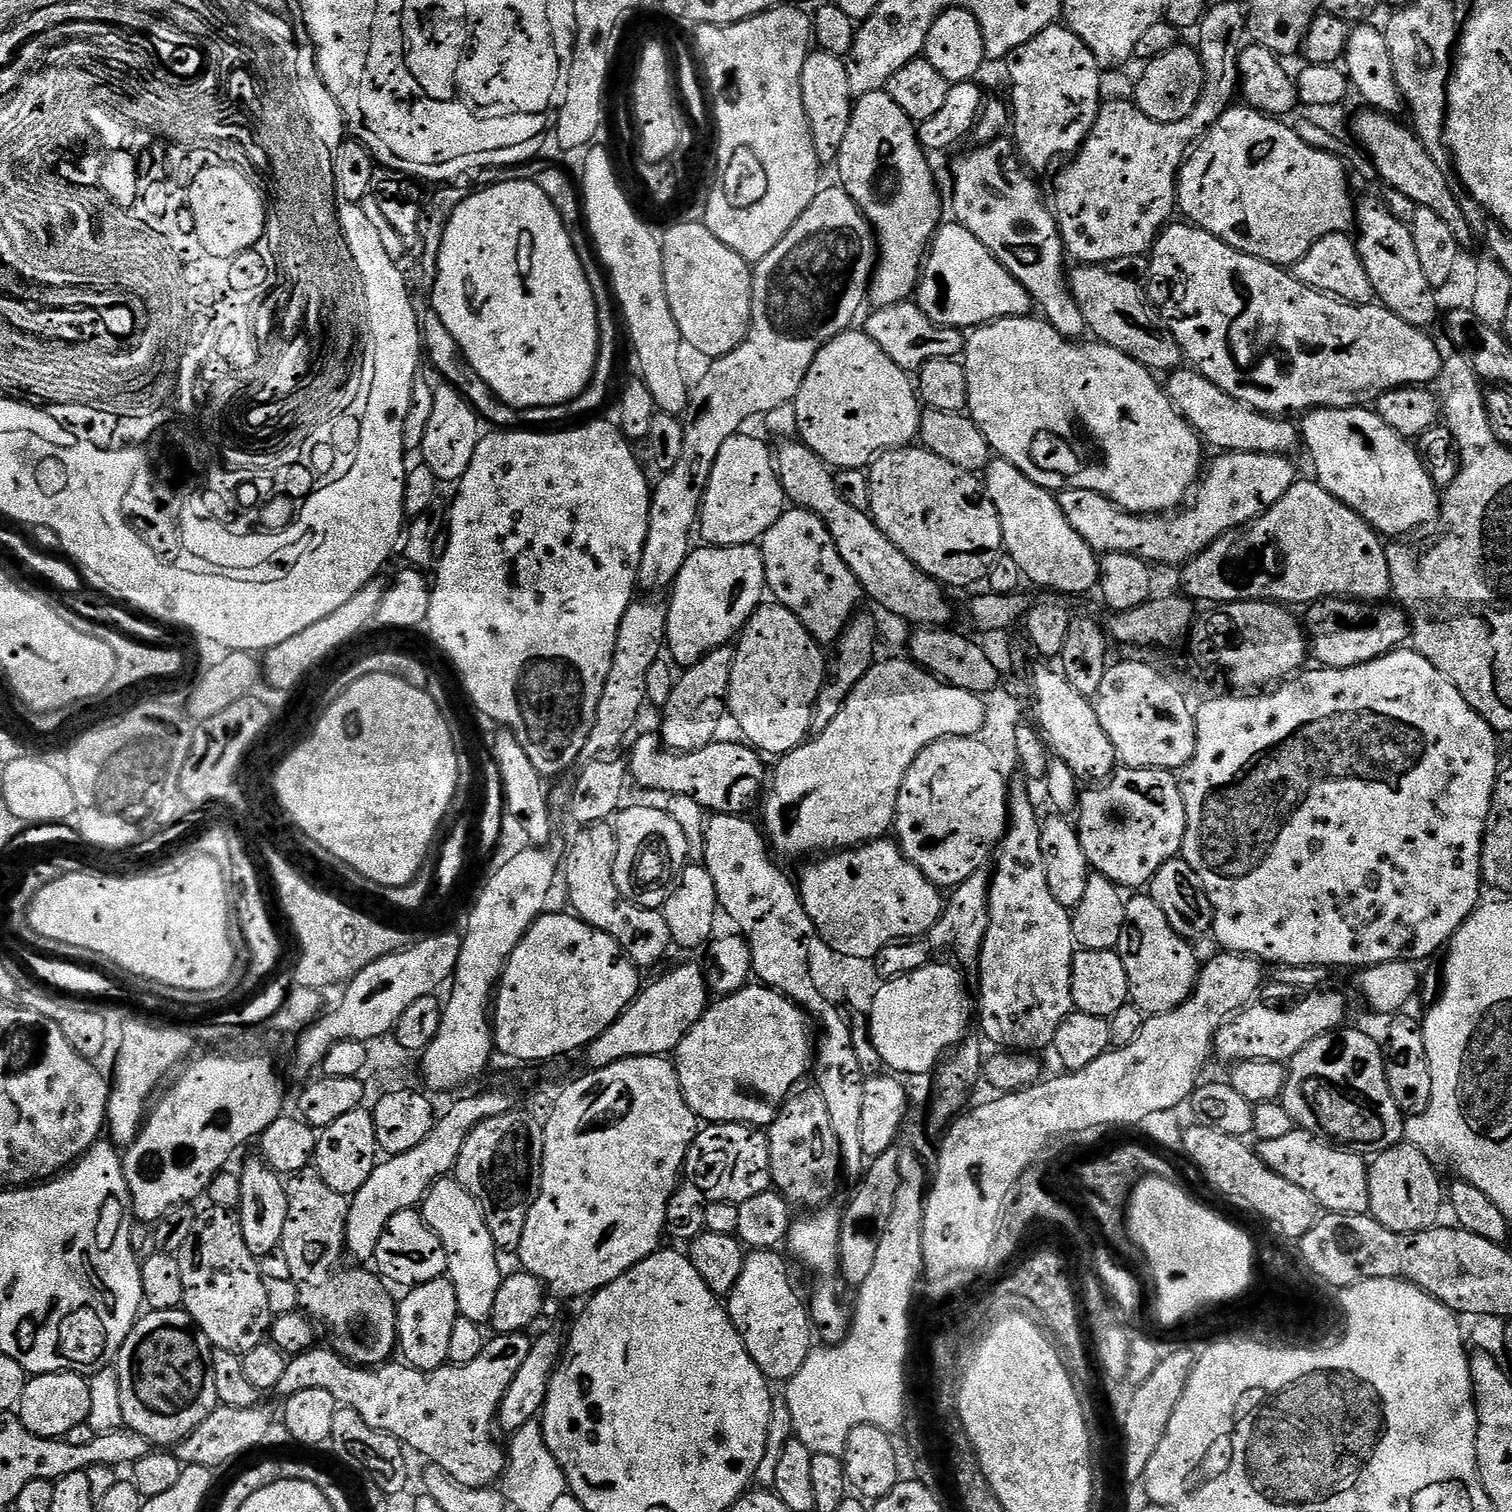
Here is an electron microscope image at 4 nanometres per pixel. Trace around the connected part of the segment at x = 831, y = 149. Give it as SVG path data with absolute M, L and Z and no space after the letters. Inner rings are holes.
M823 50L809 51L802 70L802 90L804 91L806 114L812 124L812 134L816 137L816 153L820 156L820 163L824 166L828 166L828 164L835 165L840 158L842 142L846 142L846 130L850 130L854 107L854 93L850 86L847 63L841 57Z

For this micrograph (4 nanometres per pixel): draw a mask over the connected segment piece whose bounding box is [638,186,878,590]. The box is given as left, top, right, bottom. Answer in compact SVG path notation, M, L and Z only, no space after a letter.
M828 186L821 187L816 197L810 202L810 206L806 206L806 210L798 218L798 222L794 222L794 226L784 235L782 242L778 242L778 246L774 246L774 250L770 250L770 254L766 254L766 258L755 261L754 271L752 273L752 326L748 331L748 337L730 354L715 357L706 376L702 381L696 382L691 389L688 411L685 412L682 417L684 426L682 458L678 458L676 465L667 469L667 471L661 475L664 477L662 477L657 484L655 481L654 487L652 488L652 505L650 506L650 518L648 519L646 546L642 550L642 562L640 563L640 575L638 577L638 584L641 589L664 588L664 590L668 590L676 583L678 574L682 570L682 566L686 562L689 552L693 551L694 548L692 536L694 540L694 529L697 527L700 519L702 494L710 482L710 470L714 470L714 462L718 458L718 450L722 450L722 442L726 442L726 438L737 435L737 433L743 429L740 427L742 427L747 420L752 420L755 416L756 419L763 418L770 410L774 410L774 406L793 403L798 394L798 390L802 386L802 382L806 378L806 374L810 370L810 366L814 362L814 358L818 354L818 350L822 350L822 346L826 346L826 342L830 342L838 334L849 331L849 329L855 325L852 323L855 322L856 315L859 314L860 307L863 306L864 300L866 304L866 301L869 299L872 273L876 270L876 261L878 259L878 241L873 233L871 222L864 216L863 210L856 204L854 198L850 196L843 186L835 187L836 188L828 188Z

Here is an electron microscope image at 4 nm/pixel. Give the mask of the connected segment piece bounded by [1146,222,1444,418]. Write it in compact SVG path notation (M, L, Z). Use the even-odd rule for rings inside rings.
M1191 222L1184 224L1169 223L1161 232L1155 244L1152 245L1150 263L1146 273L1146 295L1155 311L1158 313L1165 328L1171 330L1178 346L1184 352L1187 363L1195 371L1200 372L1210 382L1214 382L1226 394L1238 398L1244 404L1266 412L1269 416L1287 417L1288 412L1303 414L1313 408L1359 408L1371 405L1378 397L1393 388L1407 388L1409 386L1428 386L1435 383L1441 374L1444 356L1441 355L1435 342L1423 329L1415 328L1410 322L1398 318L1389 308L1379 303L1348 304L1345 300L1320 292L1316 288L1306 286L1296 279L1291 271L1285 270L1278 264L1267 264L1253 256L1242 254L1222 242L1214 234L1204 228L1198 228Z

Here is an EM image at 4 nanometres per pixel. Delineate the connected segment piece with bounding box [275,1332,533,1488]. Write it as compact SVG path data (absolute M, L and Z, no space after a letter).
M523 1332L505 1336L496 1334L485 1343L482 1354L478 1354L474 1362L466 1362L466 1366L436 1368L433 1372L422 1372L404 1362L385 1362L379 1367L353 1366L332 1351L331 1347L313 1346L295 1353L289 1359L286 1371L282 1373L282 1382L278 1382L275 1391L287 1398L302 1390L327 1390L339 1407L354 1410L362 1417L362 1422L366 1422L366 1426L385 1432L387 1436L399 1440L401 1445L421 1452L428 1464L437 1464L439 1468L446 1470L451 1480L457 1480L462 1486L490 1488L503 1477L506 1463L506 1452L502 1444L492 1440L492 1427L497 1427L502 1398L510 1382L514 1382L514 1374L522 1370L522 1362L526 1362L526 1354L530 1354L532 1341L533 1337Z

